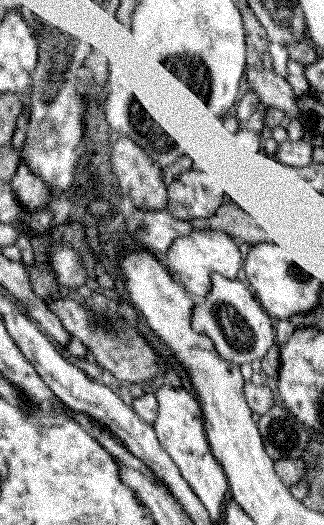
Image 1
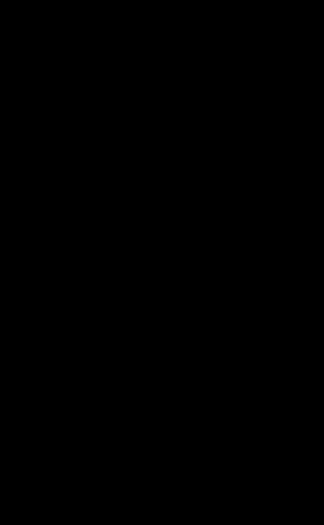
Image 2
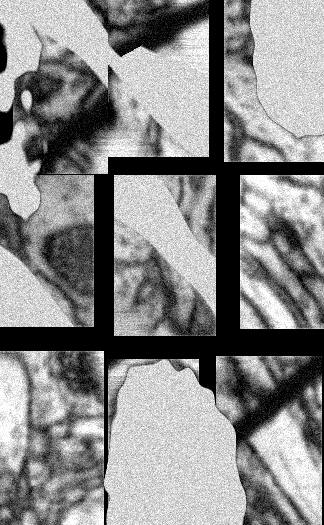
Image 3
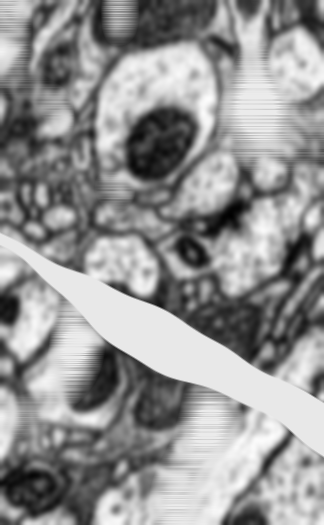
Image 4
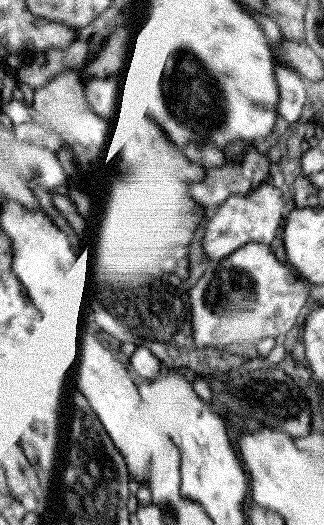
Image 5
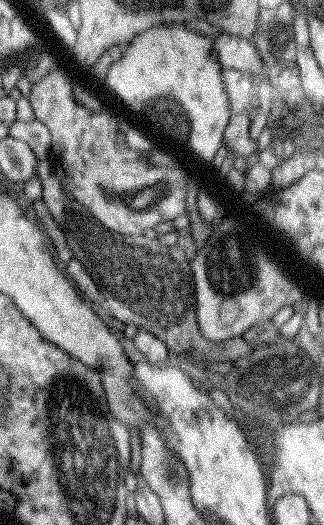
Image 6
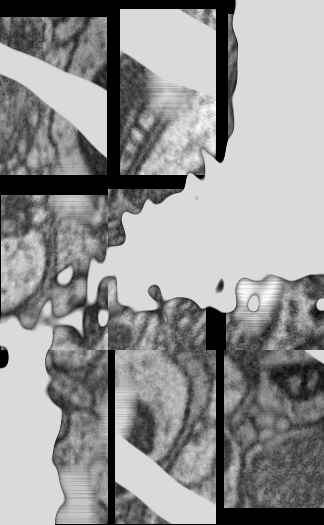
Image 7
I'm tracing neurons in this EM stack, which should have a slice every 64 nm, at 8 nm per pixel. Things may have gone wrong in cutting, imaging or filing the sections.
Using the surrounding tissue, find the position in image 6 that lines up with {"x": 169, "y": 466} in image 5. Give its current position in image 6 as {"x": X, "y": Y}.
{"x": 176, "y": 458}

